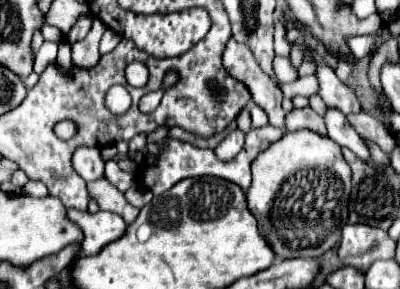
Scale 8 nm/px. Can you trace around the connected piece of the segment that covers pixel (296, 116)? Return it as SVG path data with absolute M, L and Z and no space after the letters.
M295 109L295 111L287 113L285 123L287 123L287 131L309 129L309 131L315 131L319 135L327 135L323 117L319 117L313 109Z

